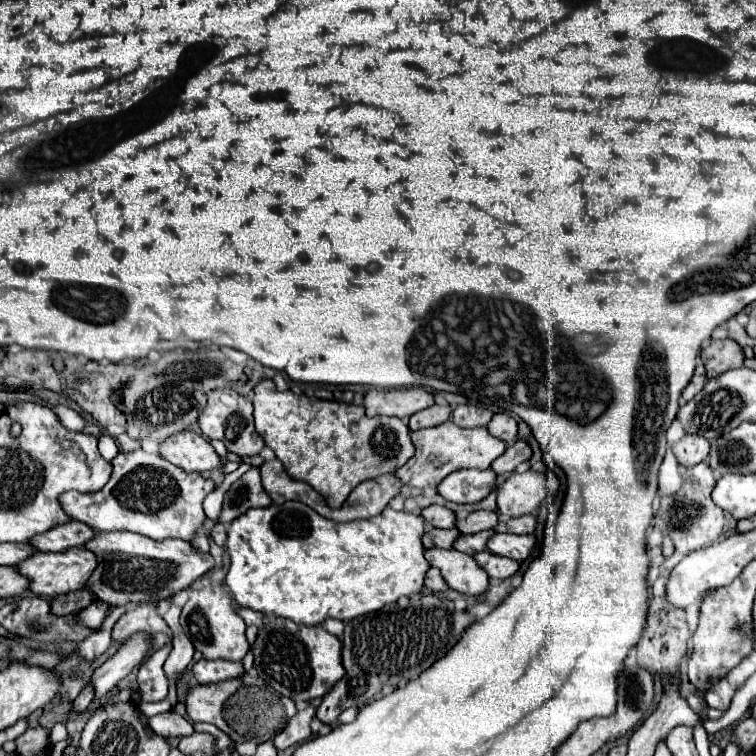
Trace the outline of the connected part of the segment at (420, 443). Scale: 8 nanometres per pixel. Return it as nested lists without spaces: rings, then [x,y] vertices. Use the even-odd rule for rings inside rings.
[[[452,420],[434,428],[416,430],[410,436],[416,446],[416,454],[402,468],[396,470],[396,476],[404,484],[416,486],[416,488],[426,488],[426,486],[436,488],[450,472],[456,472],[462,468],[486,470],[506,450],[506,444],[500,438],[494,438],[486,428],[466,430],[466,428],[456,426]]]

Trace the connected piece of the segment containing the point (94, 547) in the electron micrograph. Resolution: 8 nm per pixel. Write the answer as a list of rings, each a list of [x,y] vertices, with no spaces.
[[[96,532],[86,548],[98,558],[96,572],[92,572],[86,586],[110,608],[170,598],[214,568],[214,558],[210,554],[200,554],[190,546],[190,542],[178,538],[158,542],[134,532]]]

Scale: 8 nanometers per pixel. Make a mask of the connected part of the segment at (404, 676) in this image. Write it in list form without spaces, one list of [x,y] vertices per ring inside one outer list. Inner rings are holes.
[[[412,594],[406,602],[400,602],[400,608],[392,604],[348,620],[342,638],[342,664],[346,674],[334,684],[332,692],[322,698],[316,718],[324,724],[334,724],[340,710],[368,704],[384,686],[418,678],[460,640],[472,622],[474,618],[468,610],[458,610],[452,600],[438,594]]]

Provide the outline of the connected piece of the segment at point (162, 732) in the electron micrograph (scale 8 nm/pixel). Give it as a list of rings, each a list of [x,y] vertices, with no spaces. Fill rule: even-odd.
[[[174,710],[158,714],[148,718],[150,728],[164,738],[174,738],[174,736],[188,736],[190,732],[194,732],[192,724],[188,720],[184,720],[180,714],[176,714]]]

